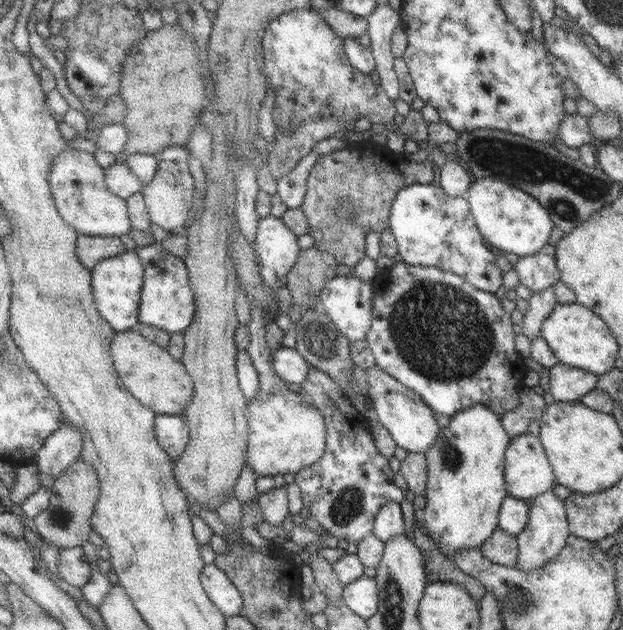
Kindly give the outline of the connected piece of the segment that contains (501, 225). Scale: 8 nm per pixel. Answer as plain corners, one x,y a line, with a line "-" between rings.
475,178
465,197
476,229
491,246
522,257
537,252
548,241
552,220
547,210
522,189
494,178

